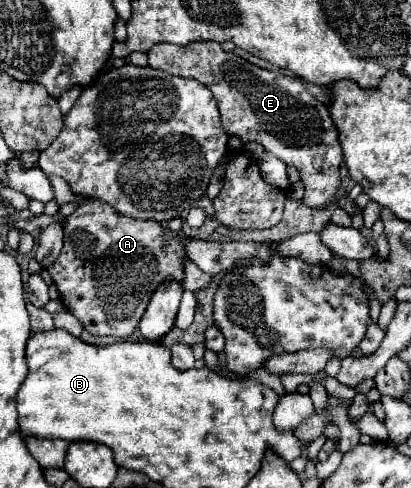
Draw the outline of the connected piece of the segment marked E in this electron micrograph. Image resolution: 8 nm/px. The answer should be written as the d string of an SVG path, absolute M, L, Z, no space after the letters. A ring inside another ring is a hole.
M192 42L186 48L156 44L156 48L148 52L148 66L204 84L218 102L226 134L240 136L244 142L256 140L266 152L300 170L308 206L320 208L334 196L340 186L338 168L342 164L338 132L328 108L306 90L300 78L252 66L234 52L224 52L216 42Z

